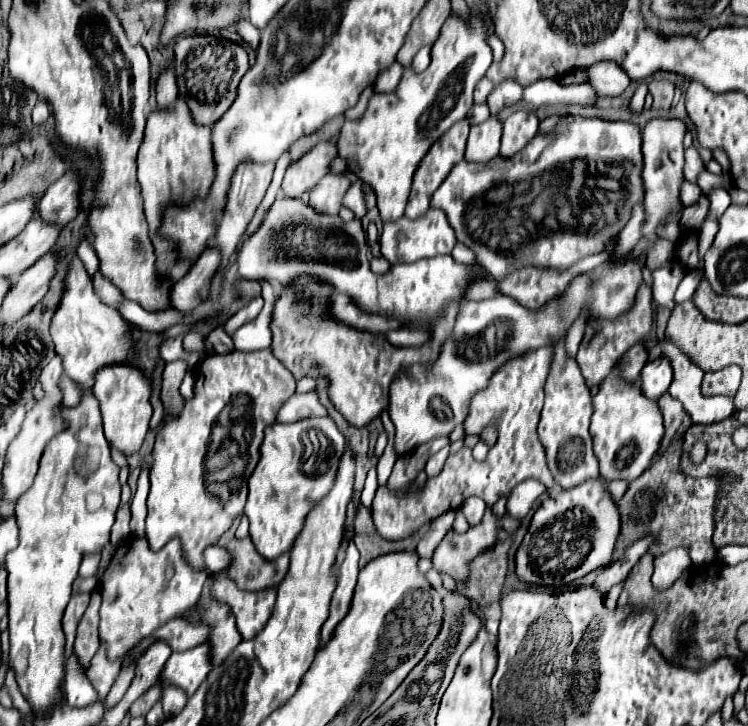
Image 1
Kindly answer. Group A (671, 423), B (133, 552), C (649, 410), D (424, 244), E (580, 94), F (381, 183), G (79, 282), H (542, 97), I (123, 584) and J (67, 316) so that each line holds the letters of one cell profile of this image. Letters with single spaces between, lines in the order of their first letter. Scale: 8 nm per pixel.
A
B I
C
D
E H
F
G J

